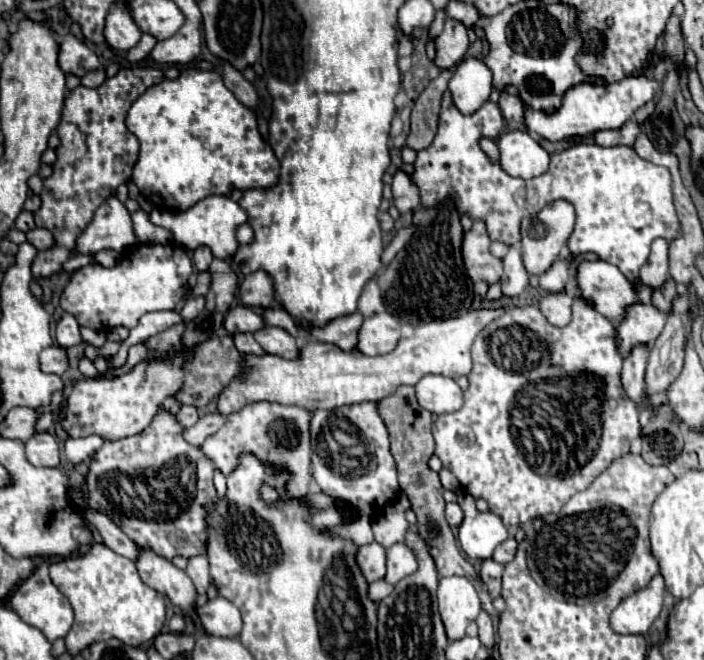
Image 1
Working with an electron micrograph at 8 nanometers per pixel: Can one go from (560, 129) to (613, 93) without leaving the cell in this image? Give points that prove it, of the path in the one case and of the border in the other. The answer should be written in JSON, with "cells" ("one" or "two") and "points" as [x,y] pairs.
{"cells":"one","points":[[562,124],[590,120]]}

